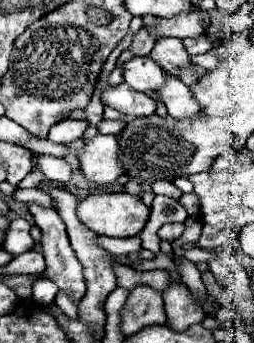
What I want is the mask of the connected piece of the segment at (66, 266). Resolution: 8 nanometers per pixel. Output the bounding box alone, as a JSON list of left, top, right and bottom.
[27,203,85,301]

